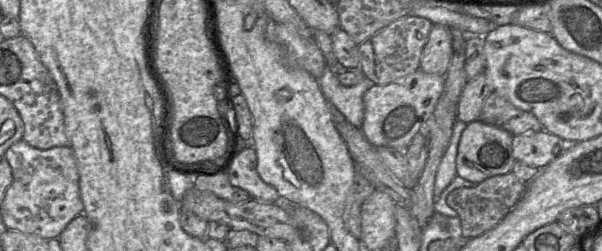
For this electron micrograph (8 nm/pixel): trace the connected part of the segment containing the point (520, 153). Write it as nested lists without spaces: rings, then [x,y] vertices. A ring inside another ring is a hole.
[[[541,130],[513,136],[512,154],[516,161],[543,169],[563,154],[572,142]]]

